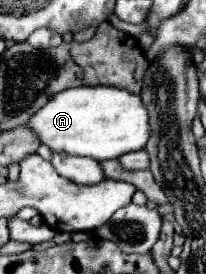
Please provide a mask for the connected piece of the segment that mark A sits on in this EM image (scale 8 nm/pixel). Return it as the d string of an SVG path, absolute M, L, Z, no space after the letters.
M79 86L55 94L25 124L41 144L57 154L91 156L99 162L141 150L149 138L147 108L137 94L113 86Z

